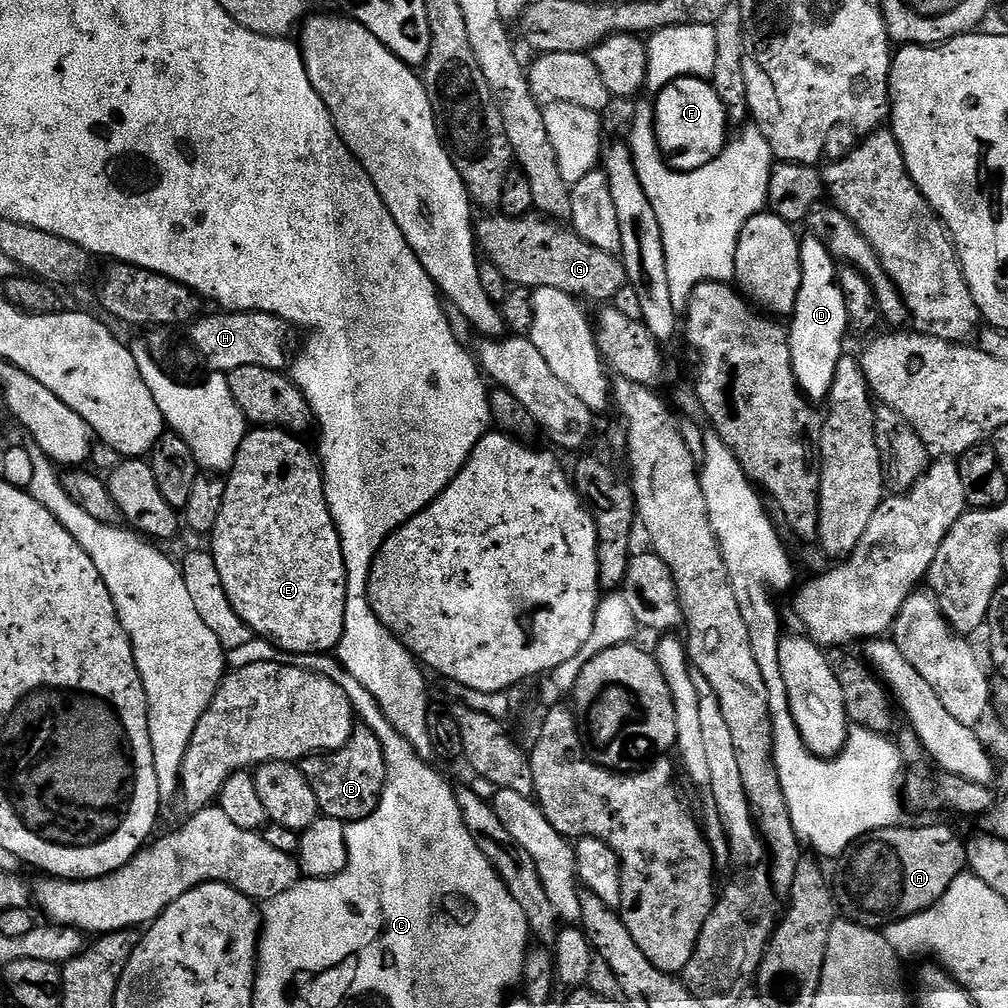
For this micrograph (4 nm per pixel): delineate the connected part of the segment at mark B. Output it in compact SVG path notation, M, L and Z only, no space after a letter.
M353 727L346 746L333 752L305 756L302 767L323 815L351 822L366 818L380 805L380 796L388 777L388 763L382 754L382 744L369 728Z

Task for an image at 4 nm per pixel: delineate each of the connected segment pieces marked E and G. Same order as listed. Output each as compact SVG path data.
M253 427L244 435L244 440L240 443L238 454L234 458L232 471L226 476L226 494L222 498L222 514L218 514L218 522L214 530L210 533L210 553L213 556L214 565L218 568L218 575L221 578L222 586L225 588L226 598L229 599L230 606L238 614L238 618L245 623L252 633L263 638L283 652L294 652L301 656L307 652L327 652L331 653L336 647L336 643L342 638L344 629L344 619L346 618L346 562L342 554L342 542L336 529L336 524L332 520L332 515L326 502L324 493L324 474L315 451L312 452L303 444L299 435L284 431L283 428L261 428Z
M539 214L485 216L488 217L481 224L479 221L475 225L476 243L479 251L488 255L485 256L487 263L502 270L509 285L521 284L527 290L553 288L585 301L612 302L618 290L622 290L628 283L624 263L617 253L590 246L590 242L580 239L577 232L563 223Z

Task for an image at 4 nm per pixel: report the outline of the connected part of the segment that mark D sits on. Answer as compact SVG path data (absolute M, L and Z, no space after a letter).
M811 234L800 242L800 269L802 286L798 290L796 310L790 320L788 341L796 385L809 401L827 401L834 382L834 370L845 355L844 335L849 335L846 302L838 283L838 264L832 255Z

